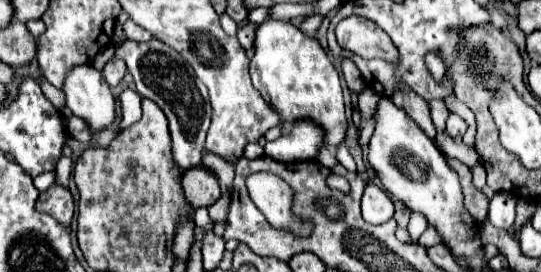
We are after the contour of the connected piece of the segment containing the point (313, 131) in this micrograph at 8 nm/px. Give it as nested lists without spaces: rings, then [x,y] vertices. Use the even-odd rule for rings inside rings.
[[[296,122],[282,132],[282,136],[274,142],[266,142],[266,156],[276,158],[280,162],[296,162],[296,160],[314,160],[318,148],[324,146],[320,142],[320,128],[314,122]]]

